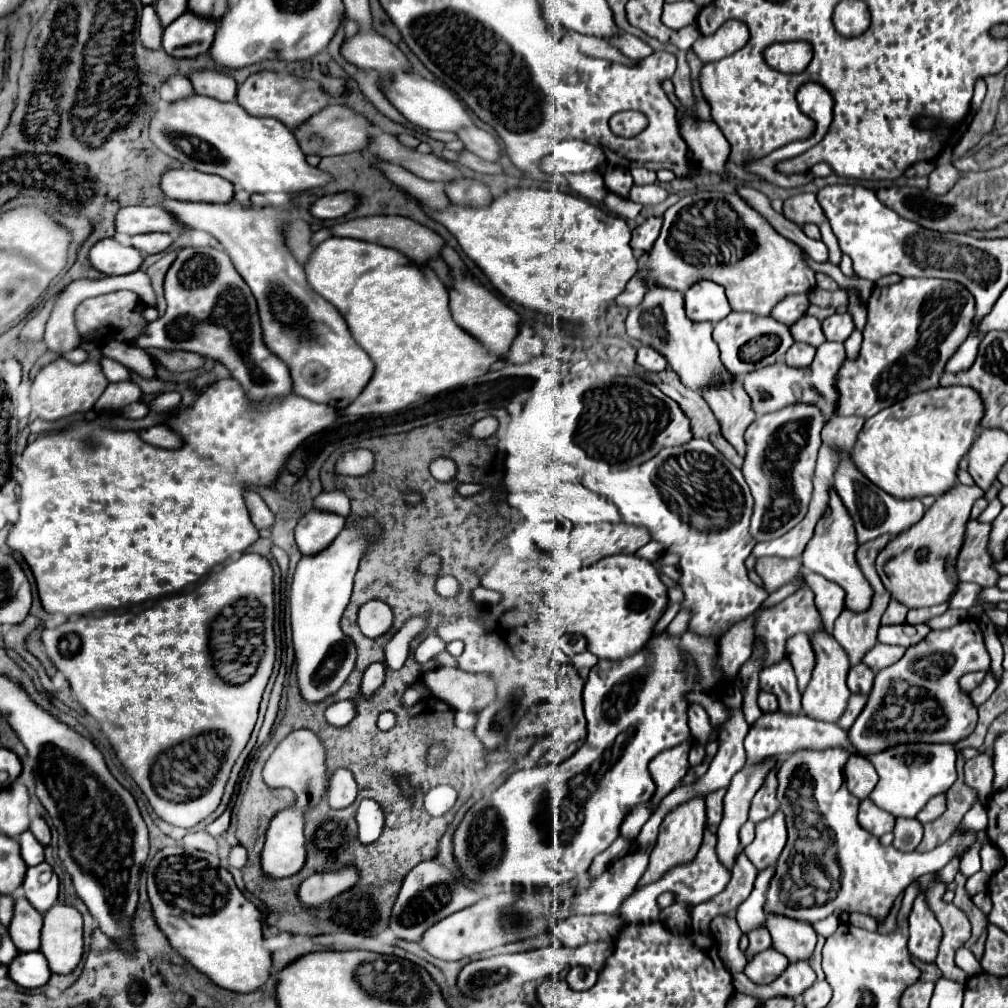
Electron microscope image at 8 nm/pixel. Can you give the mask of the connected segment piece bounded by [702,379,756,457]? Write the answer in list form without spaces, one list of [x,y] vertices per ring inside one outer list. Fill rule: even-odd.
[[[734,379],[722,387],[710,387],[702,393],[702,397],[712,407],[724,439],[742,455],[746,457],[746,439],[744,431],[756,421],[756,413],[752,409],[752,399],[744,391],[742,383]]]

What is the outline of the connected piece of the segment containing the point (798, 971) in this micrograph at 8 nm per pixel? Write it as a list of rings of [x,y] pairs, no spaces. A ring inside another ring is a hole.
[[[794,961],[788,963],[788,967],[784,969],[784,973],[769,985],[757,985],[750,987],[747,995],[751,995],[760,1000],[768,1000],[778,995],[790,995],[794,999],[798,999],[802,995],[802,991],[812,985],[816,981],[816,973],[810,967],[808,961]]]

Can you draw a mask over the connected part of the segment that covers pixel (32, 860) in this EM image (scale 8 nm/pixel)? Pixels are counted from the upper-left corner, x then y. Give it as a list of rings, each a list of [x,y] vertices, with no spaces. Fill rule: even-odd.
[[[24,831],[18,837],[20,849],[22,849],[22,859],[26,865],[38,865],[44,861],[44,847],[38,843],[38,839],[32,835],[32,831]]]

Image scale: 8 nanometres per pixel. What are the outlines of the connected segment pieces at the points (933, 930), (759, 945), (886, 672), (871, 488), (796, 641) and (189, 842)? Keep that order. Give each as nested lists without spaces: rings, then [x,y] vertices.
[[[922,892],[914,901],[908,923],[910,923],[910,939],[908,939],[910,955],[924,963],[934,963],[942,941],[942,927],[936,921],[934,913],[928,909]]]
[[[764,927],[752,929],[752,931],[748,931],[746,935],[748,935],[748,939],[750,939],[748,955],[754,955],[754,953],[758,953],[758,951],[768,949],[770,943],[772,943],[772,939],[770,939],[770,935],[768,935],[768,929],[764,929]]]
[[[964,619],[944,631],[932,629],[924,641],[908,647],[898,663],[876,673],[874,687],[868,693],[868,703],[848,731],[848,739],[858,755],[848,759],[844,771],[848,791],[861,800],[858,823],[868,833],[876,837],[890,833],[894,829],[894,817],[866,799],[876,787],[878,773],[874,765],[860,755],[872,755],[908,743],[958,743],[970,735],[972,727],[976,727],[978,711],[968,693],[960,689],[958,681],[970,671],[986,669],[990,669],[990,653],[984,645],[982,627],[974,619]]]
[[[846,457],[840,467],[834,473],[834,491],[842,497],[844,505],[848,507],[848,513],[852,515],[854,523],[856,523],[856,533],[858,533],[858,543],[866,543],[872,541],[884,533],[888,533],[892,539],[898,537],[900,533],[908,531],[912,525],[916,525],[922,517],[924,517],[924,505],[914,499],[914,501],[900,501],[900,499],[892,499],[888,497],[884,491],[880,491],[874,483],[870,483],[850,461],[850,457]]]
[[[806,633],[800,635],[792,635],[792,639],[788,639],[786,643],[786,657],[790,659],[796,679],[798,679],[798,689],[800,693],[804,693],[810,675],[812,675],[812,667],[814,667],[814,651],[810,645],[810,637]]]
[[[206,831],[186,835],[184,843],[186,843],[186,847],[194,847],[194,849],[200,849],[200,851],[208,851],[208,853],[218,851],[218,841],[212,835],[208,835]]]

